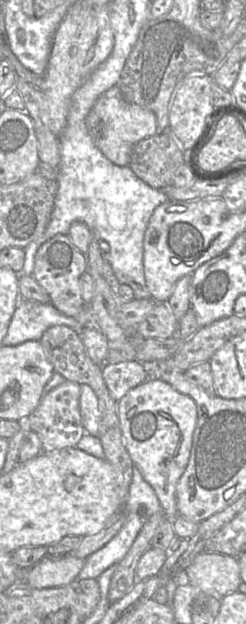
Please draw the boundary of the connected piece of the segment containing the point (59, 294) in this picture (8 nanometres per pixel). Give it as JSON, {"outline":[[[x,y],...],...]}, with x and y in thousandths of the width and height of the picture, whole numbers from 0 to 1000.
{"outline":[[[236,375],[175,389],[146,404],[130,442],[195,470],[203,487],[280,508],[309,508],[350,487],[333,478],[329,441],[358,434],[350,407],[293,388],[276,375]]]}

